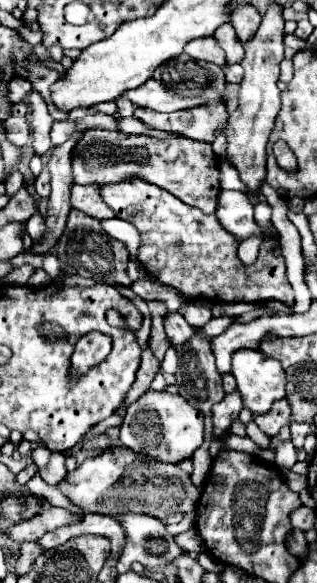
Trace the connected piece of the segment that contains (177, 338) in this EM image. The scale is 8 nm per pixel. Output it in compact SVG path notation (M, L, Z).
M180 312L164 314L164 330L174 346L182 346L186 340L190 340L190 332L194 332L194 328L184 320Z

